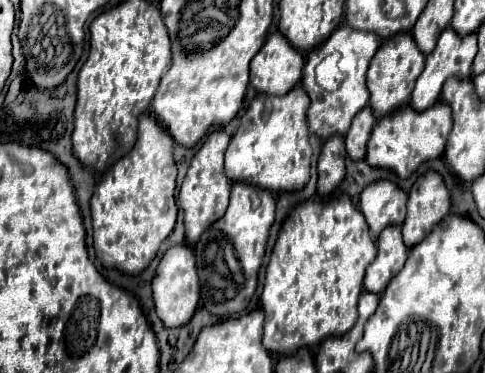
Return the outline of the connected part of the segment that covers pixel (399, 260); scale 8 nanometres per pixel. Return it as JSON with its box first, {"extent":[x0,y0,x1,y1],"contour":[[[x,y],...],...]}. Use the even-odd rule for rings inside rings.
{"extent":[365,225,409,293],"contour":[[[399,225],[385,227],[377,239],[377,245],[379,253],[365,271],[365,289],[371,293],[385,291],[387,283],[403,269],[409,253],[409,247],[403,243]]]}

